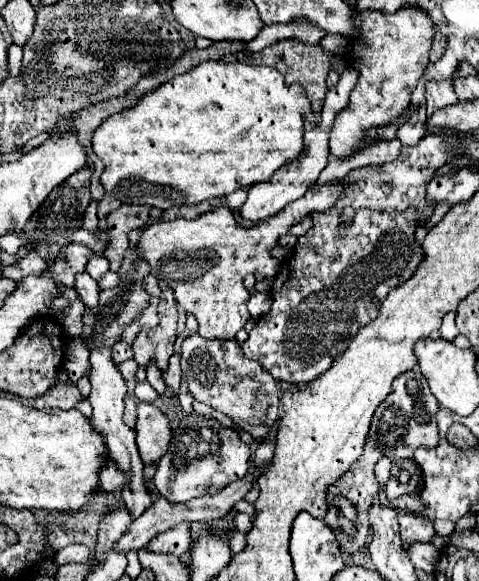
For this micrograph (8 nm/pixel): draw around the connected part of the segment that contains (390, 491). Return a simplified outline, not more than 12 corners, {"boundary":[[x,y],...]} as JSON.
{"boundary":[[417,476],[407,484],[389,478],[385,494],[389,500],[401,494],[415,492],[419,486]]}

